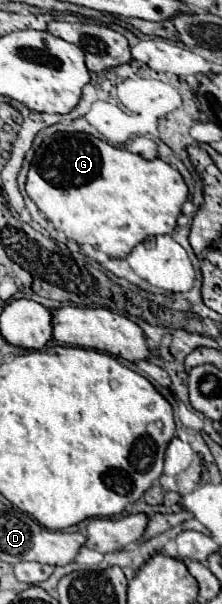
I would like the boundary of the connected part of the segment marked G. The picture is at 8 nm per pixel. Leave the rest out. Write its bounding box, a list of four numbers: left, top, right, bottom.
[27,134,189,258]

